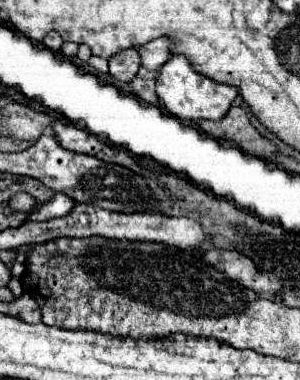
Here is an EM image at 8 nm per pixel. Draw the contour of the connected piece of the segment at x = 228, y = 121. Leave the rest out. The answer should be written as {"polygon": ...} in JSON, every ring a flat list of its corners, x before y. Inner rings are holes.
{"polygon":[[232,107,220,121,198,121,198,127,210,137,232,141,242,151,260,159,268,159,276,153,276,147,252,127,248,113,242,107]]}

